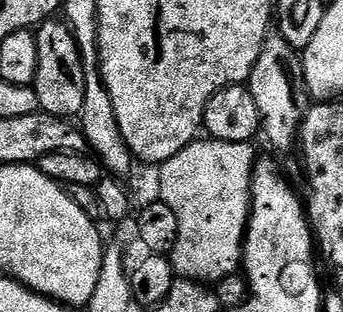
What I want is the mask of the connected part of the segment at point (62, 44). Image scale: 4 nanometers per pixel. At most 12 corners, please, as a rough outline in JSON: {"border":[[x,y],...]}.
{"border":[[63,20],[35,31],[40,110],[79,119],[84,61]]}

